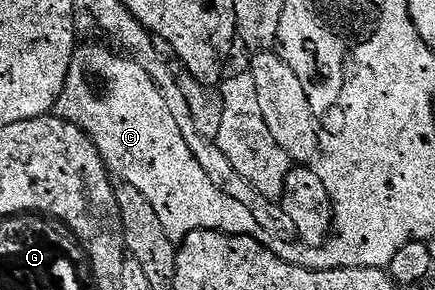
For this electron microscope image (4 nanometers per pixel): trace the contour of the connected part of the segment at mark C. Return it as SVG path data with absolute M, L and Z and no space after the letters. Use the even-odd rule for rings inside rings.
M79 45L70 61L66 86L58 97L57 113L90 135L107 167L114 172L119 170L124 176L122 178L135 186L150 208L161 214L160 223L165 224L170 238L183 240L197 230L218 230L221 234L244 234L247 238L258 238L260 227L256 218L241 213L238 204L222 196L199 170L199 166L191 161L179 137L176 120L172 112L167 111L163 97L152 84L148 72L144 72L138 62L118 54L113 54L106 46Z

